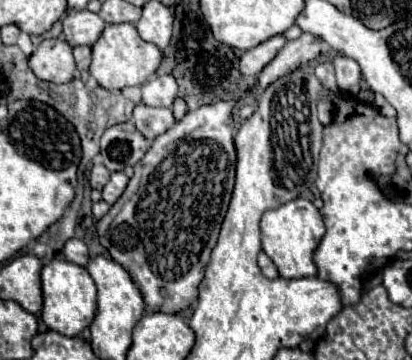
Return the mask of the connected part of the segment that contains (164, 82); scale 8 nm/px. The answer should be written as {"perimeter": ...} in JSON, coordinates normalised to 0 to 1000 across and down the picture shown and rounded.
{"perimeter":[[[379,208],[345,236],[345,286],[369,297],[413,297],[432,264],[432,236],[417,208]]]}

